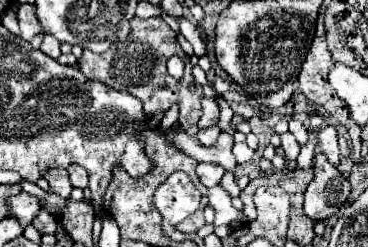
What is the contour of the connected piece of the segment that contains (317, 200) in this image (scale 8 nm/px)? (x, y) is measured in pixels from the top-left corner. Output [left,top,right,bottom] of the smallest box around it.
[304,153,350,221]

